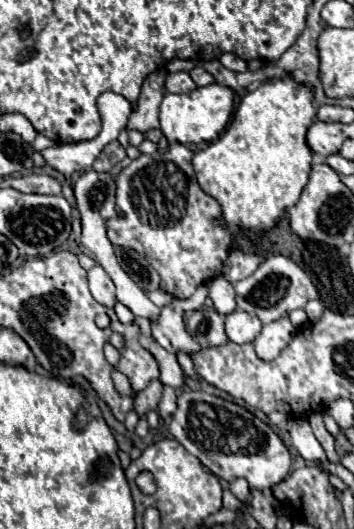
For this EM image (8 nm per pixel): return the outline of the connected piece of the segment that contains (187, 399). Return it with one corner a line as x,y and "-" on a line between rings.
186,389
178,395
178,409
172,415
168,431
188,453
198,457
204,467
208,467
216,477
226,479
226,481
244,477
250,483
250,487
262,491
262,489
270,489
270,487
278,485
290,471
290,453
284,447
284,443
280,441
280,437
266,423
262,423
258,417
254,417
248,409
244,409
236,403
224,401
216,395
204,393
204,391

